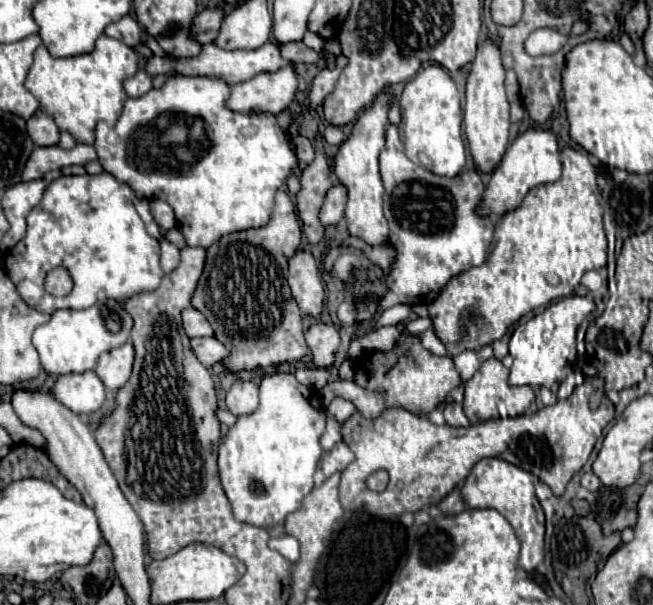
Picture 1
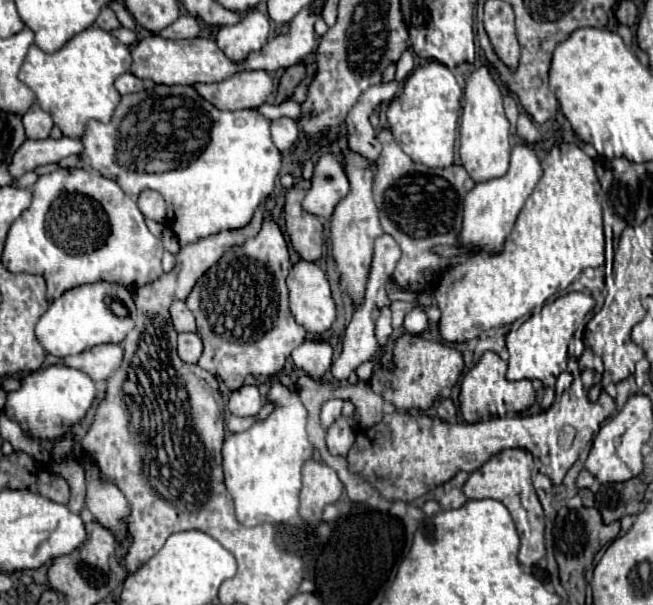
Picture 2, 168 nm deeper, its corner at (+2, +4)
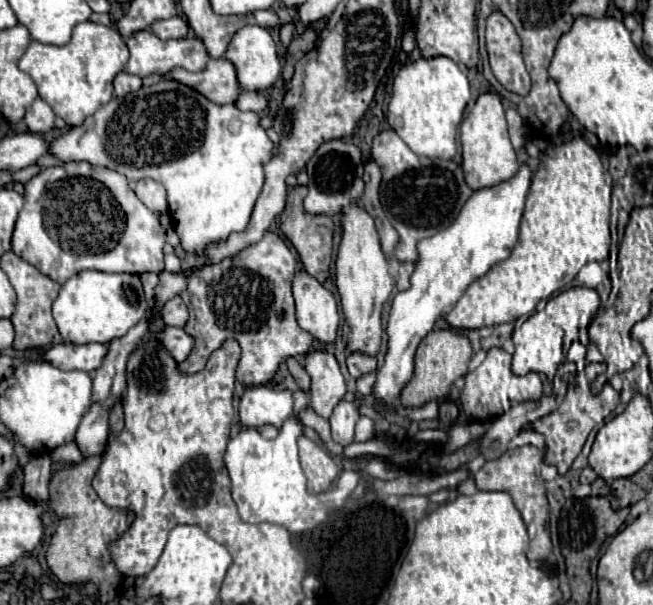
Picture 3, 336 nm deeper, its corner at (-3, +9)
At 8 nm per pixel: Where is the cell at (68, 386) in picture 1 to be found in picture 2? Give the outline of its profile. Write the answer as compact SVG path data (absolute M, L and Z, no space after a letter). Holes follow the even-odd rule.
M62 364L48 366L40 372L30 372L20 382L22 386L16 392L6 394L4 412L10 420L20 424L24 434L50 442L56 442L58 438L62 438L62 434L68 434L72 426L86 416L96 396L96 384L90 376Z

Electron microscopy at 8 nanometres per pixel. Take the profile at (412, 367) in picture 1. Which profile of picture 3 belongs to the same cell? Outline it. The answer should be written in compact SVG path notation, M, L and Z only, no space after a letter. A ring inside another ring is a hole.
M451 329L431 331L417 347L415 373L413 373L411 381L401 391L401 403L405 407L421 407L431 399L439 399L439 397L449 395L453 381L467 373L467 365L469 365L471 355L473 355L473 349L471 349L469 339L465 335L455 333Z

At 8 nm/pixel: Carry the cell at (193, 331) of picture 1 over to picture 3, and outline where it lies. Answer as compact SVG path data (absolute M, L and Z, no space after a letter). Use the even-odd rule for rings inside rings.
M179 295L169 299L167 305L163 307L163 323L173 325L173 327L185 327L187 321L189 321L189 311L183 299Z

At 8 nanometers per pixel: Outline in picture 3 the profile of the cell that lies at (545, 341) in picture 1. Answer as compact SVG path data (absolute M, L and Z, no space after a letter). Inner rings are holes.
M573 287L549 299L543 311L533 313L519 329L513 331L515 353L513 353L511 371L515 375L527 375L535 371L535 373L545 373L549 379L553 379L557 367L567 359L567 351L573 341L579 341L585 346L589 344L588 327L600 303L597 291L589 287Z

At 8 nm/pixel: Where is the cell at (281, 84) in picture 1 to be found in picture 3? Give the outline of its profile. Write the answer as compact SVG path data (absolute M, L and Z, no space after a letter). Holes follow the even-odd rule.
M225 57L211 59L203 73L175 69L175 73L167 73L167 77L175 81L183 81L183 85L191 85L193 89L199 89L199 93L203 93L209 101L215 101L217 105L235 103L241 93L237 81L237 69Z

